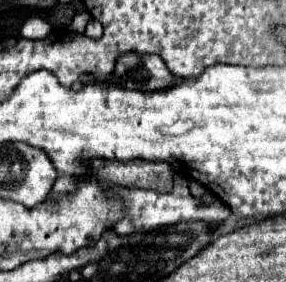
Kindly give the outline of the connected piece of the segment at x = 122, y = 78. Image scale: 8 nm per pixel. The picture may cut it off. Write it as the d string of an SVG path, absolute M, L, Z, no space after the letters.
M123 54L115 66L115 82L127 90L159 92L175 86L177 78L159 56Z

